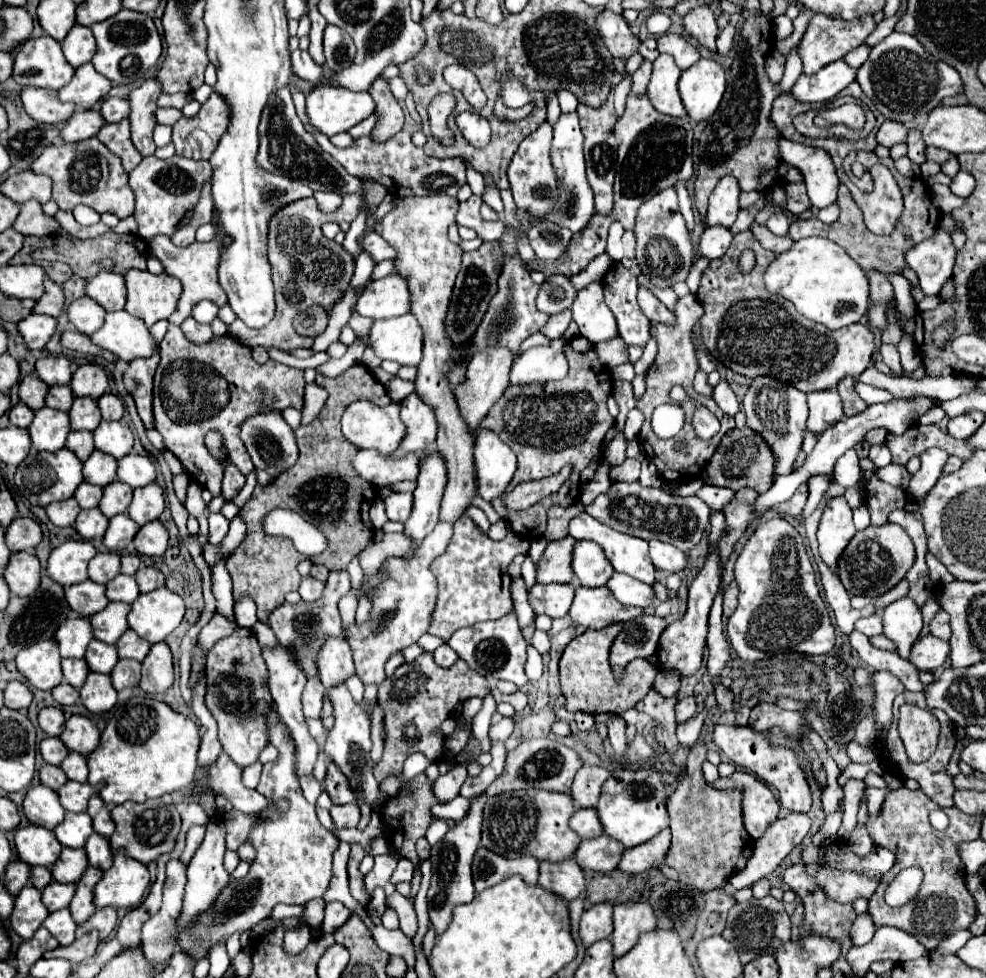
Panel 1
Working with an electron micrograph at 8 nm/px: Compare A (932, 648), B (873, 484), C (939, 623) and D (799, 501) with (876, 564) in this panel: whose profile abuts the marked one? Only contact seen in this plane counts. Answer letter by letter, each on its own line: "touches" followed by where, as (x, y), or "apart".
A: apart
B: touches (878, 525)
C: apart
D: apart

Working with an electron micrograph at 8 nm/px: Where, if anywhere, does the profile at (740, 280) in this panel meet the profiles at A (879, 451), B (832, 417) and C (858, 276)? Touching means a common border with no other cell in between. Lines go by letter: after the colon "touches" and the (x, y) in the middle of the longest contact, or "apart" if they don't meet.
A: apart
B: touches (821, 390)
C: touches (795, 305)

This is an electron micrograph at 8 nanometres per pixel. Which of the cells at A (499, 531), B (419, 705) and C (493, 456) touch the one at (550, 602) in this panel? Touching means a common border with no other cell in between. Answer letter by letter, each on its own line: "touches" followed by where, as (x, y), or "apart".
A: apart
B: apart
C: apart

